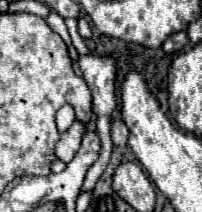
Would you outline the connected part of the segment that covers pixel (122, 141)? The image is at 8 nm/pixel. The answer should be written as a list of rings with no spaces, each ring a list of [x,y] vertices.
[[[116,119],[112,123],[112,141],[116,147],[126,147],[126,139],[128,139],[128,127],[124,125],[122,119]]]

